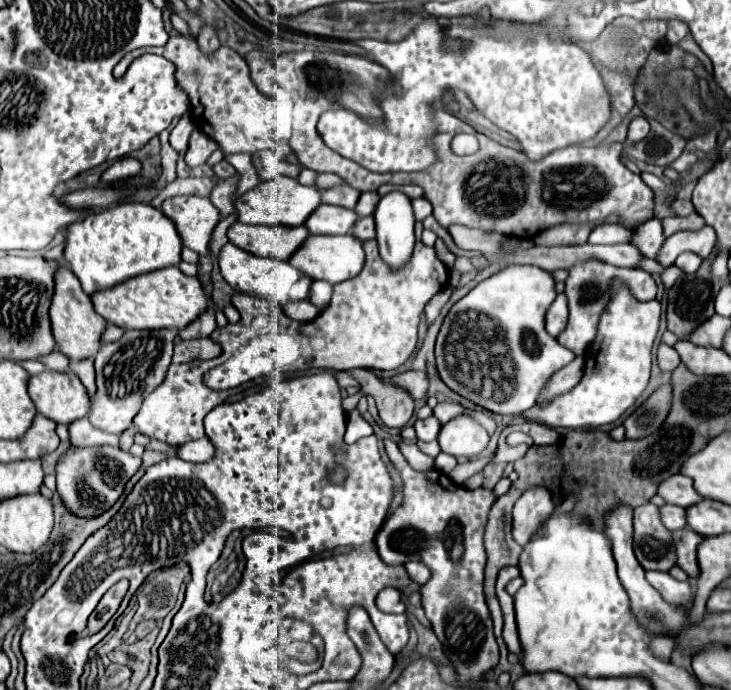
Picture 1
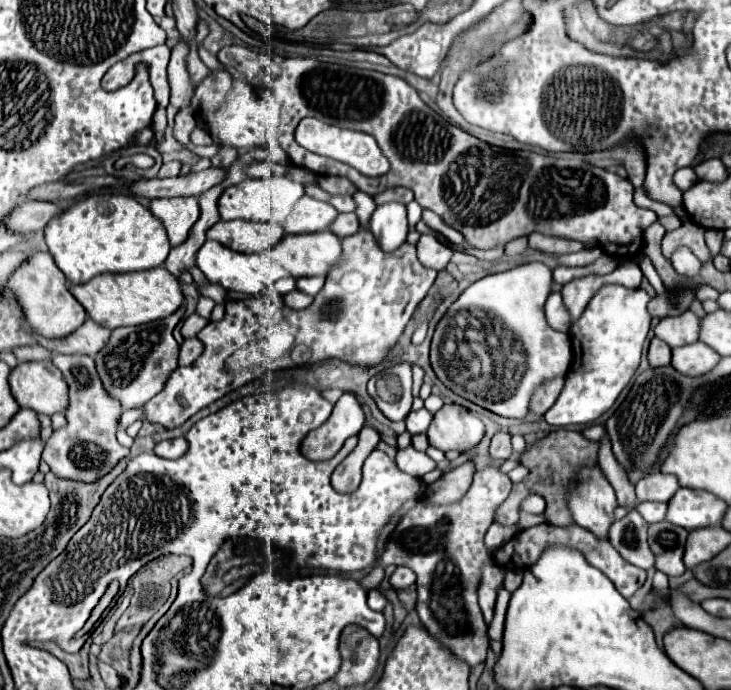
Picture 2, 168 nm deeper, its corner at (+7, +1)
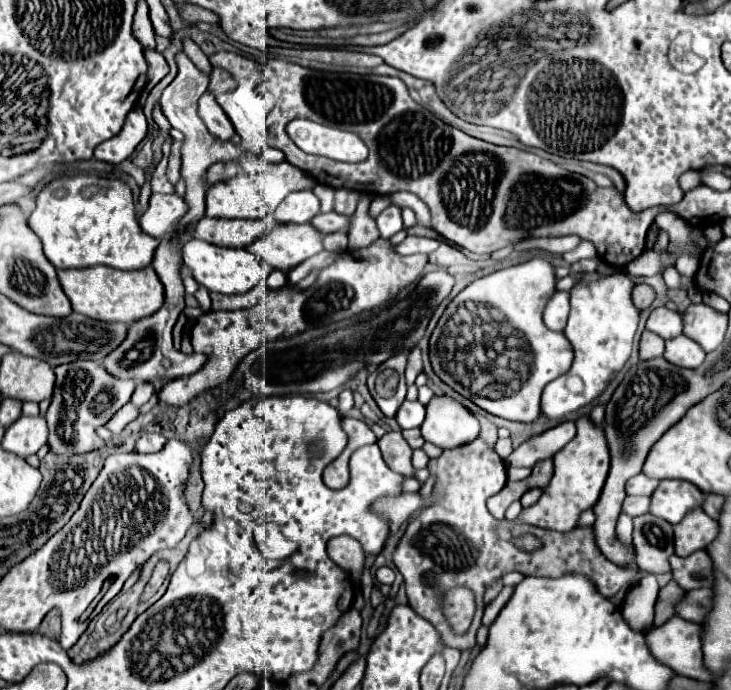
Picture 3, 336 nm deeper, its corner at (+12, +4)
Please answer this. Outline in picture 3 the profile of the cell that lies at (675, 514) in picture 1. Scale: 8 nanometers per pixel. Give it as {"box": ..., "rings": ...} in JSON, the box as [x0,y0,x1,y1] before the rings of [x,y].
{"box":[622,497,650,517],"rings":[[[626,497],[622,503],[622,511],[630,517],[638,517],[648,513],[650,509],[650,499],[648,497]]]}

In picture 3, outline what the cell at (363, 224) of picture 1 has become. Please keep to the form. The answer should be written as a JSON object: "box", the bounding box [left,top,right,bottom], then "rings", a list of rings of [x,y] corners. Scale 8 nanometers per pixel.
{"box":[312,211,348,233],"rings":[[[336,211],[320,213],[320,215],[316,215],[316,219],[312,219],[312,225],[322,233],[334,233],[334,231],[340,231],[348,225],[348,217],[338,215]]]}

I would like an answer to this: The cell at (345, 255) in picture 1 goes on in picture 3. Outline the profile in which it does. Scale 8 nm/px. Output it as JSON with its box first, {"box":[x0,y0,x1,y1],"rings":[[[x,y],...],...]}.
{"box":[246,223,322,273],"rings":[[[278,223],[272,231],[266,231],[246,247],[258,261],[266,261],[270,267],[288,273],[298,263],[320,253],[322,233],[310,223]]]}

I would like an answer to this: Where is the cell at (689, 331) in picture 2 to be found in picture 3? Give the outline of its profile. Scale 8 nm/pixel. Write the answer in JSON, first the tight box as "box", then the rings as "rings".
{"box":[646,307,682,339],"rings":[[[666,307],[652,309],[652,313],[646,321],[646,329],[660,335],[662,339],[678,337],[682,333],[682,315],[676,311],[670,311]]]}

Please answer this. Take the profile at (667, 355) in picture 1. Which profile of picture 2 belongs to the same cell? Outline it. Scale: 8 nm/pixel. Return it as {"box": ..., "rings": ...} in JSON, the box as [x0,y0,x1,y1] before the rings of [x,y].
{"box":[649,338,671,368],"rings":[[[659,338],[651,340],[651,346],[649,346],[649,364],[653,368],[669,366],[671,364],[671,348],[663,340],[659,340]]]}

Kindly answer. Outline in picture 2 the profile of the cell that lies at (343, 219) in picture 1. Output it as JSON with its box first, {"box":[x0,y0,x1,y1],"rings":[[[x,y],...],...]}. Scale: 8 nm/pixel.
{"box":[283,196,339,234],"rings":[[[305,196],[301,198],[301,202],[297,202],[283,228],[287,234],[309,234],[329,230],[329,224],[337,218],[337,214],[339,212],[331,204]]]}

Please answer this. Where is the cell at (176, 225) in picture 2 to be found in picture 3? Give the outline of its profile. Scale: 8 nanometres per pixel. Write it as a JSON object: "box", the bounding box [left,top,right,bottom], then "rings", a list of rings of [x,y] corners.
{"box":[140,193,186,239],"rings":[[[152,193],[150,197],[150,207],[146,209],[146,213],[140,217],[140,227],[160,239],[160,237],[166,237],[176,221],[186,213],[186,203],[182,197],[178,197],[176,193],[172,195],[162,195],[162,193]]]}

